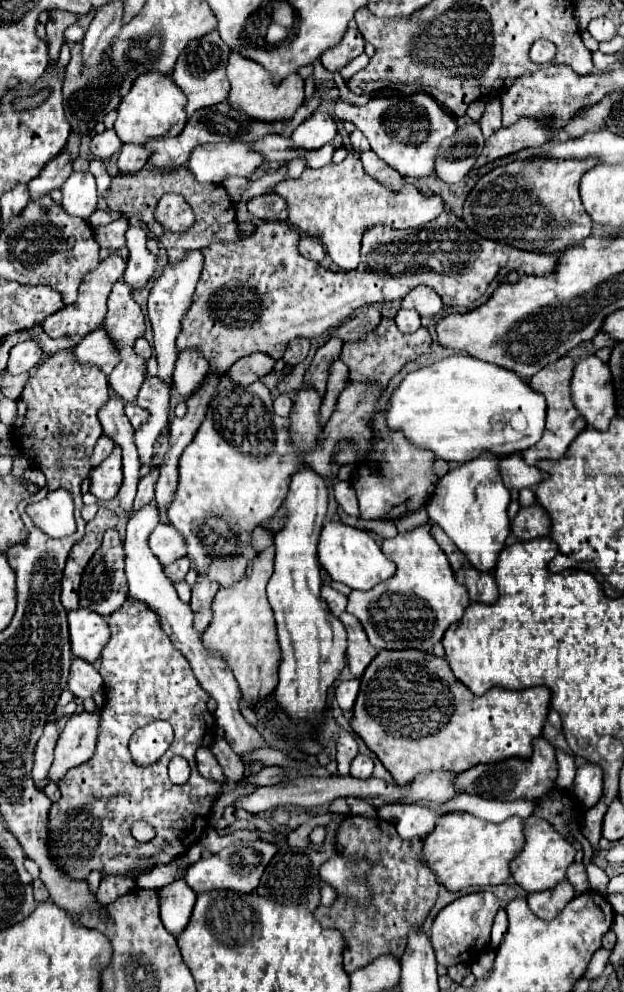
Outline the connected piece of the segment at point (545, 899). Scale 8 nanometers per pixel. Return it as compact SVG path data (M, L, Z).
M564 880L560 882L556 888L550 888L546 892L534 892L534 894L528 894L528 904L530 904L530 910L544 918L544 920L550 920L554 916L560 914L560 910L576 896L574 892L574 886Z

